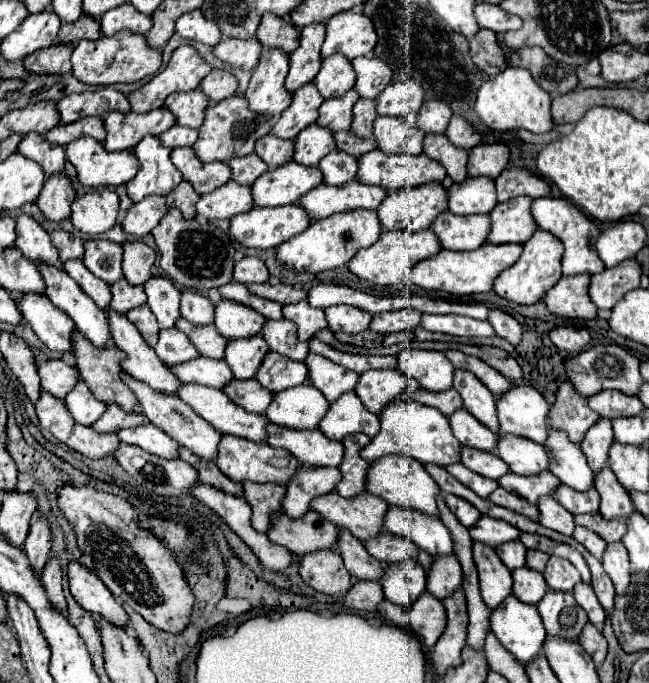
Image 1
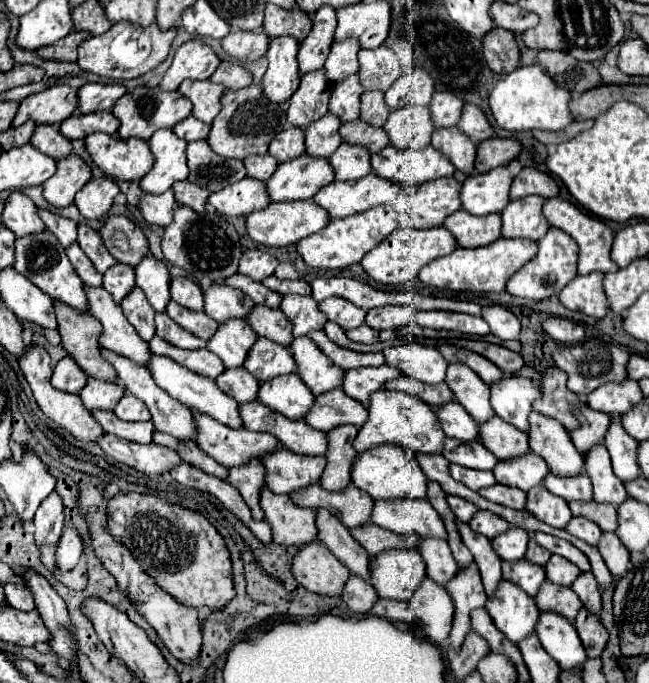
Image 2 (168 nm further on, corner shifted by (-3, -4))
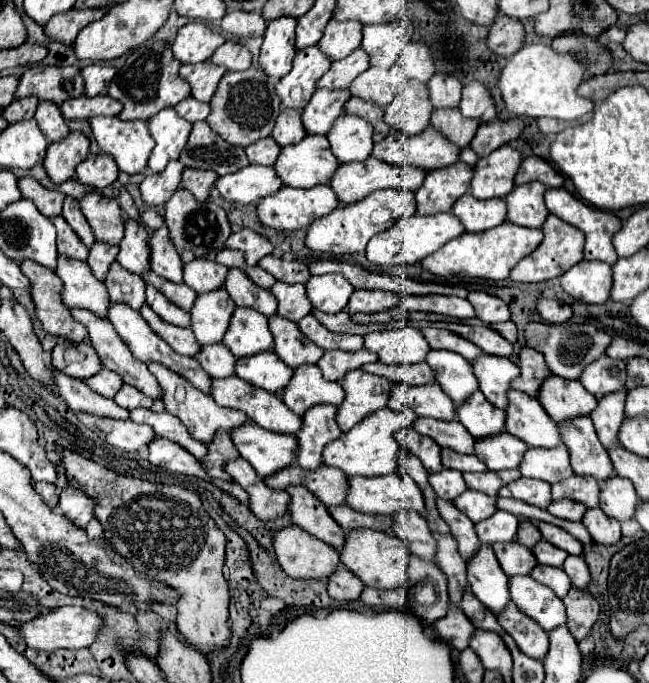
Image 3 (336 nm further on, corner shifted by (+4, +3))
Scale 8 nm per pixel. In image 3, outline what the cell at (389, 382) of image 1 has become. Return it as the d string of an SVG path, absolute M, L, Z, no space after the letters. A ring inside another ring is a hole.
M328 349L324 351L324 355L320 357L320 361L316 363L322 371L322 375L328 381L340 381L342 373L350 371L350 369L358 369L364 363L374 363L378 361L378 357L374 353L370 353L368 349L360 349L360 351L342 351L342 349Z

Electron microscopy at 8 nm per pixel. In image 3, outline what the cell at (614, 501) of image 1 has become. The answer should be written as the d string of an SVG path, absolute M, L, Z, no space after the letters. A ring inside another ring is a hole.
M576 417L560 425L562 443L570 451L570 463L574 473L592 475L600 483L614 475L612 461L596 437L590 417Z

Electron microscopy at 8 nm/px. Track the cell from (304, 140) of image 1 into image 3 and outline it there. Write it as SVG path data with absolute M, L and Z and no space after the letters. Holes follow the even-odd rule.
M316 89L310 103L302 109L302 123L308 133L326 135L334 117L344 113L344 103L350 99L350 89Z

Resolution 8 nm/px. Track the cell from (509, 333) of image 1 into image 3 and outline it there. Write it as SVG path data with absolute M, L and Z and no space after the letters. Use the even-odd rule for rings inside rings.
M470 291L468 293L468 301L474 305L476 317L486 325L510 319L508 305L502 299L494 297L494 295L488 295L484 291Z

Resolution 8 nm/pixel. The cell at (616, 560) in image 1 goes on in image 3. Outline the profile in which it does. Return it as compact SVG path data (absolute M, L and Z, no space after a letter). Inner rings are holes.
M600 507L586 509L582 523L590 531L592 539L604 545L614 545L620 541L620 523L616 519L606 517L606 513Z

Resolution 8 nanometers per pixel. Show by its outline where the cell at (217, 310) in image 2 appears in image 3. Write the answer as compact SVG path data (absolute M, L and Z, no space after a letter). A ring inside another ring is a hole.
M206 257L192 259L184 263L184 283L190 285L196 293L204 293L206 289L220 289L224 287L228 267Z

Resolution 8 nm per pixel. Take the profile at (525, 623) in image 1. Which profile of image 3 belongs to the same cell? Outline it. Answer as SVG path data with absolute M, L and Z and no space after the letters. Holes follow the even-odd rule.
M490 545L478 547L478 553L466 561L466 573L472 593L494 613L502 611L506 599L510 599L508 577L502 573L502 567L498 565L498 559L494 557Z

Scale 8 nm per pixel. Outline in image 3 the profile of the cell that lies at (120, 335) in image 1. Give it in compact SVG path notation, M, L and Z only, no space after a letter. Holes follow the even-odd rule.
M58 255L54 273L62 279L60 295L68 307L94 309L94 313L102 313L102 317L106 317L106 305L110 297L102 281L92 277L86 261Z

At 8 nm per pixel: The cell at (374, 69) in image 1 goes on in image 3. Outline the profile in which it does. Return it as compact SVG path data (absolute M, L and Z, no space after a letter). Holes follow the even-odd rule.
M408 19L380 23L380 25L366 25L362 49L370 55L370 63L378 67L392 67L404 47L404 35L408 31Z

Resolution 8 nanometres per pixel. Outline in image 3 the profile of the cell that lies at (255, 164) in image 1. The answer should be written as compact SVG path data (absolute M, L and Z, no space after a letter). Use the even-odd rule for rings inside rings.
M264 137L260 141L254 141L252 145L246 147L246 155L250 163L258 165L274 165L278 155L280 155L280 145L272 137Z

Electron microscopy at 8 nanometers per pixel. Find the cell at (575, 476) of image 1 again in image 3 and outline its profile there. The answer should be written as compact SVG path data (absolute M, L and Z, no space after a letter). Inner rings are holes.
M508 389L506 431L522 439L530 447L556 447L560 443L558 425L550 419L538 399L516 389Z

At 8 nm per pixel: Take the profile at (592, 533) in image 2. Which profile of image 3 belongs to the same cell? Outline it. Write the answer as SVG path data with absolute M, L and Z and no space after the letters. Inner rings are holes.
M556 499L548 505L548 511L556 517L562 519L570 519L570 521L580 521L582 513L586 511L586 507L578 501L570 501L570 499Z

